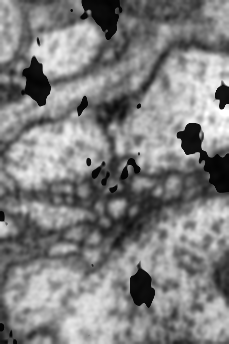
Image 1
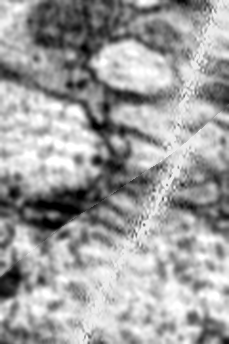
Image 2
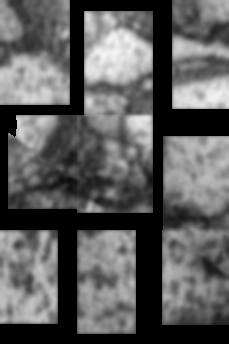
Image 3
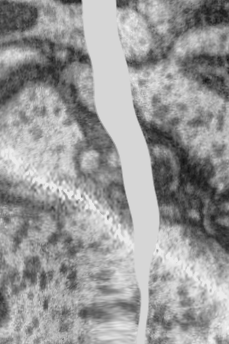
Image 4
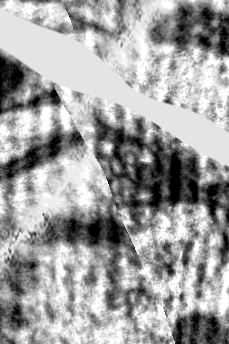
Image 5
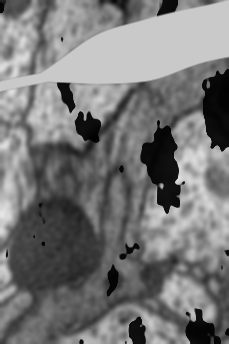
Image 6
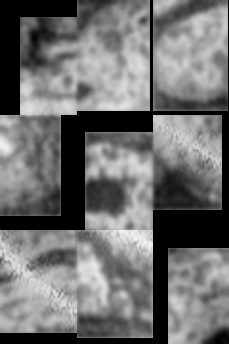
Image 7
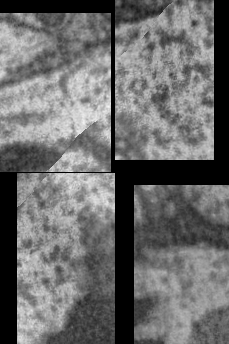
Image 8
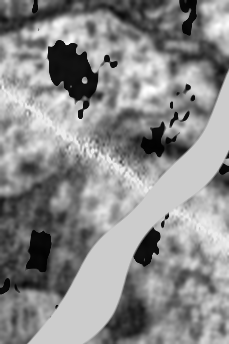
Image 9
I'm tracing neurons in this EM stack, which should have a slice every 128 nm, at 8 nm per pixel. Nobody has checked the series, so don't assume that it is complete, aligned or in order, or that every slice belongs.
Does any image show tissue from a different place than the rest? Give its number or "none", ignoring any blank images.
6

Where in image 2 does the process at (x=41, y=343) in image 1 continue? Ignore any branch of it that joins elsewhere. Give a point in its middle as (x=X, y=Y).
(x=211, y=343)

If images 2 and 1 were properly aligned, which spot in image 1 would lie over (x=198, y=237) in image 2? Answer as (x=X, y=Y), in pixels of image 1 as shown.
(x=45, y=261)

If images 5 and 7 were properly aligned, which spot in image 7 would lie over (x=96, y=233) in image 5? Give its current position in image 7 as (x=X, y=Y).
(x=96, y=321)

